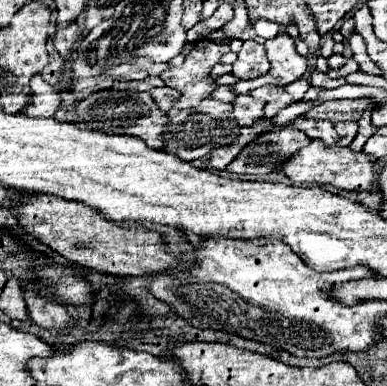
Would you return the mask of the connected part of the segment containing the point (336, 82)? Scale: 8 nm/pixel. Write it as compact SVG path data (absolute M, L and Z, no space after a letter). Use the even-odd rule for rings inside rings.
M312 69L312 73L310 73L310 83L316 85L316 87L340 87L340 85L346 83L346 79L344 79L344 77L332 79L322 73L322 71L318 71L318 69Z

